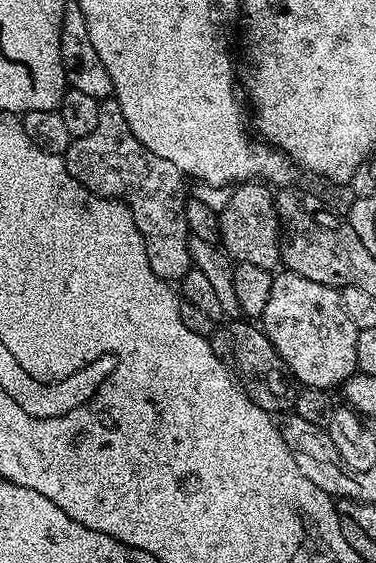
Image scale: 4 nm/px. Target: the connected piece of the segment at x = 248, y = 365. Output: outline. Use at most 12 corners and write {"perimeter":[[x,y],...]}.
{"perimeter":[[243,318],[209,337],[261,410],[294,409],[296,381],[262,327]]}

